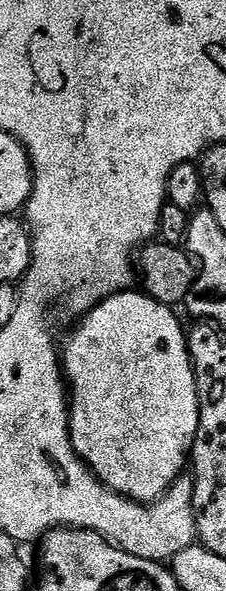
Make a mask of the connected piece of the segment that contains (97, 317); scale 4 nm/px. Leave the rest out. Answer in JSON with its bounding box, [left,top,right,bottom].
[63,288,201,504]

